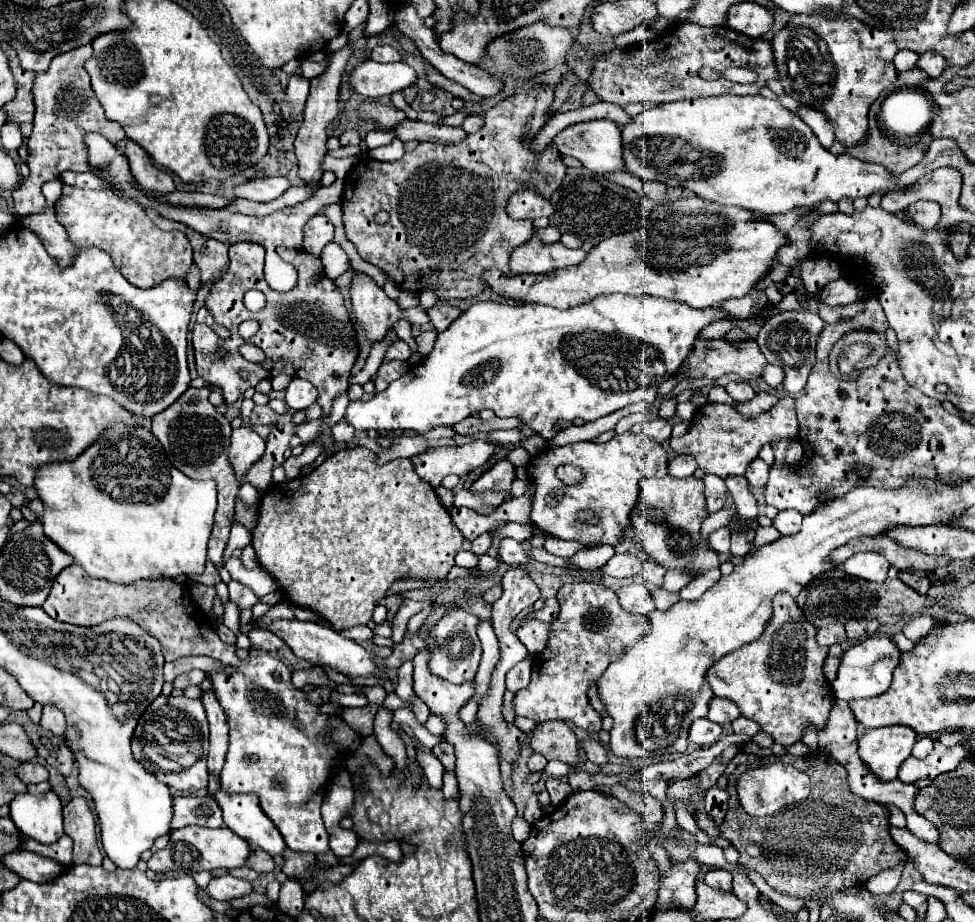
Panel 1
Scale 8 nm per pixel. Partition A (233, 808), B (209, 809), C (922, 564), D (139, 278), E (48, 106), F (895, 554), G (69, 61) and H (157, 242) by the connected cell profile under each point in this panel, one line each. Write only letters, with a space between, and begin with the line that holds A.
A
B
C F
D H
E G

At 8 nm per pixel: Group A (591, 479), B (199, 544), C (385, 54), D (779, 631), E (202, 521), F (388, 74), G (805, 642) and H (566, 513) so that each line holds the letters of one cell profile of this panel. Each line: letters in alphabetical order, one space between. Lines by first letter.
A H
B E
C
D G
F

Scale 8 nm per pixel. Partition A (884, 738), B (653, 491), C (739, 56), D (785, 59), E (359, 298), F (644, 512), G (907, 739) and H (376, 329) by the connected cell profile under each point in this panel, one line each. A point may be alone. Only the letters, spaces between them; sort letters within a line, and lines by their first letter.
A G
B F
C
D
E H

